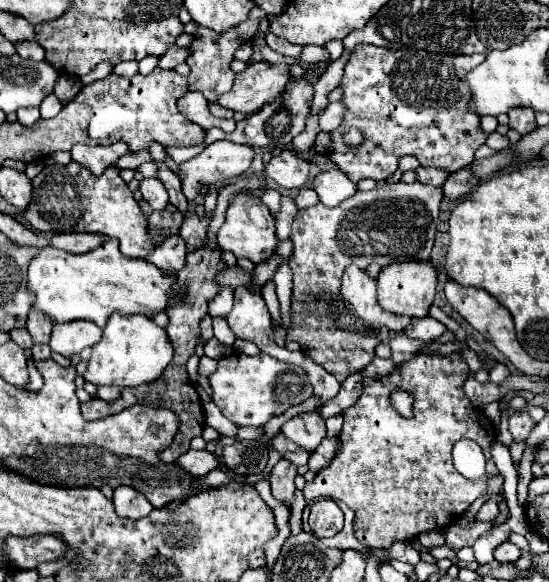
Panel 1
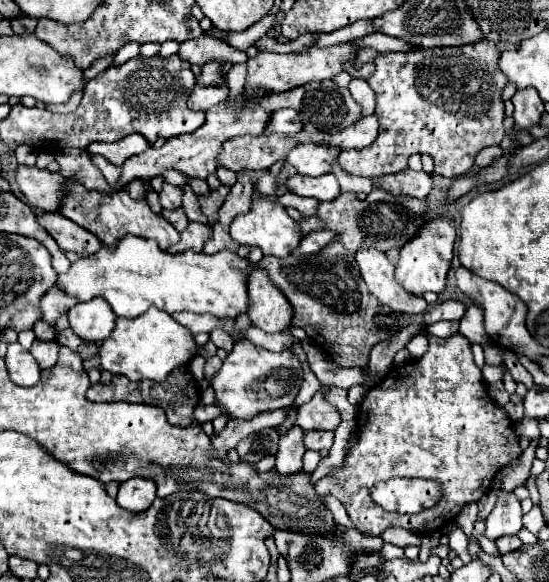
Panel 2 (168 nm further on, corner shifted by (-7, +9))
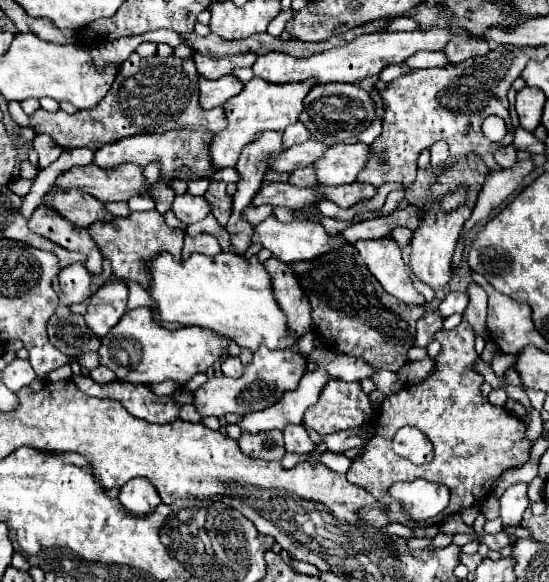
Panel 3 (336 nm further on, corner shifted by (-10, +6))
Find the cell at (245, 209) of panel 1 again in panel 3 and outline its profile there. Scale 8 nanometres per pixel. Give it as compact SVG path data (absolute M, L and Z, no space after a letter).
M268 216L264 222L254 226L252 242L262 244L282 262L300 262L316 258L324 252L334 250L322 224L314 222L280 222Z

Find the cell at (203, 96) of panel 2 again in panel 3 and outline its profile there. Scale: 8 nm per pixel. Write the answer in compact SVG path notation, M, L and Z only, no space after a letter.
M222 76L218 80L200 78L200 88L200 106L208 110L222 106L226 100L236 96L244 88L244 84L236 76Z

